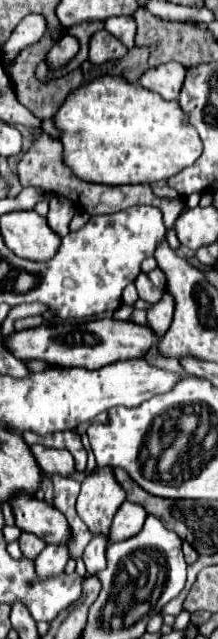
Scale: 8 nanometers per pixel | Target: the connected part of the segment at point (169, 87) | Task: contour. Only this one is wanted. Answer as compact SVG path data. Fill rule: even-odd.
M169 62L157 68L149 68L139 82L143 88L157 92L165 100L179 100L183 80L185 80L185 68L177 62Z

